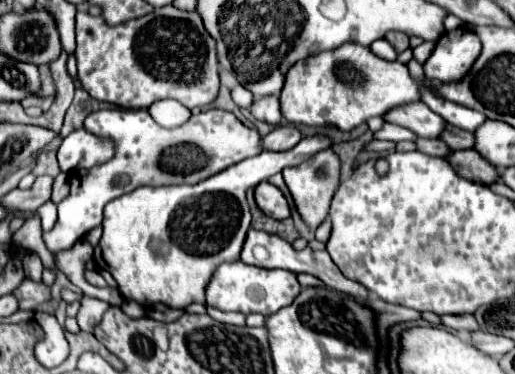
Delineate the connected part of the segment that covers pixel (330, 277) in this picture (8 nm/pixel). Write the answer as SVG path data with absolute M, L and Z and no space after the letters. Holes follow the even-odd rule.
M256 229L248 231L248 237L246 237L240 259L246 265L256 265L256 267L264 267L264 269L286 269L286 271L292 271L292 273L310 273L316 279L320 279L326 287L332 287L332 289L336 289L340 293L348 293L350 297L356 297L356 299L362 299L362 301L368 297L368 289L364 289L360 283L356 283L352 279L346 279L340 273L340 269L336 269L336 265L332 263L332 259L328 257L326 251L314 251L310 247L304 247L302 251L296 251L286 239L270 235L266 231L256 231ZM256 253L266 253L266 257L256 259Z

